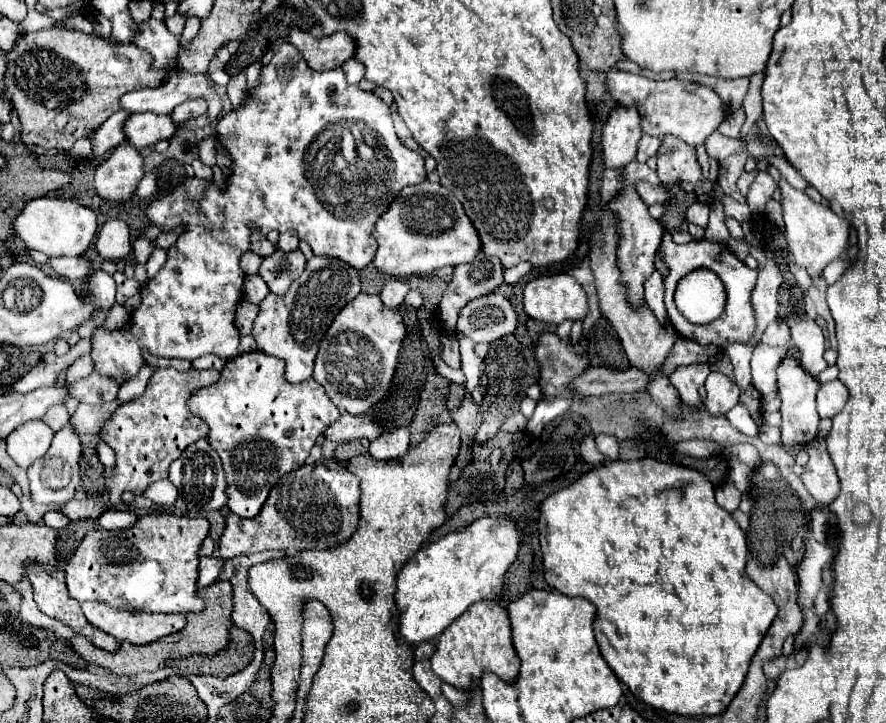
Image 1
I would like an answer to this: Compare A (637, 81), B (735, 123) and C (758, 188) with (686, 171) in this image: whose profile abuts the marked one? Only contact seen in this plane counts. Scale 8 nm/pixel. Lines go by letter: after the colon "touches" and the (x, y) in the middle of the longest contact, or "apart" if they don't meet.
A: touches (681, 139)
B: apart
C: apart

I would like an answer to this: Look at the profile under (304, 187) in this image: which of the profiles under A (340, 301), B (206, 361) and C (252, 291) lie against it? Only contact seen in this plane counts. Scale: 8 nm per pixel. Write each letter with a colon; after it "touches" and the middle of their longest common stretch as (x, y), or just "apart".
A: touches (339, 259)
B: touches (212, 354)
C: touches (242, 286)

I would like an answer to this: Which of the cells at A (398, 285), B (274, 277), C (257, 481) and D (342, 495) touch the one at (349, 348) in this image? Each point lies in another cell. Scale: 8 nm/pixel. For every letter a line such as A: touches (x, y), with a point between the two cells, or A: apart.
A: touches (384, 304)
B: apart
C: touches (326, 393)
D: apart

